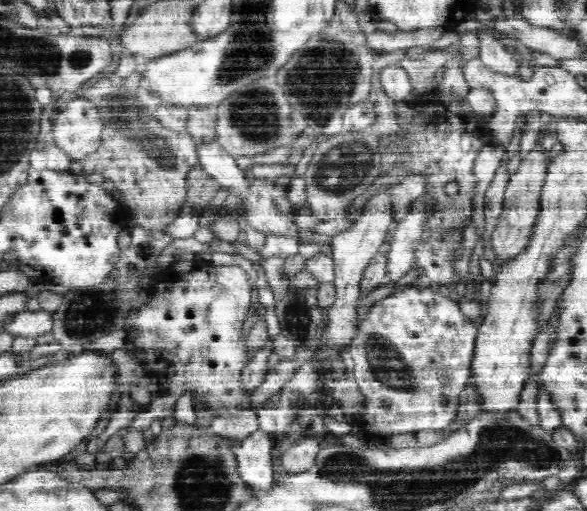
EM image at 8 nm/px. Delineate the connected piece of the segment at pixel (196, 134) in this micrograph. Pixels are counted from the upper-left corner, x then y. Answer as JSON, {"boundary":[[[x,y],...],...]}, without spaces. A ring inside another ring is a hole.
{"boundary":[[[217,104],[188,108],[186,132],[199,145],[217,143]]]}

